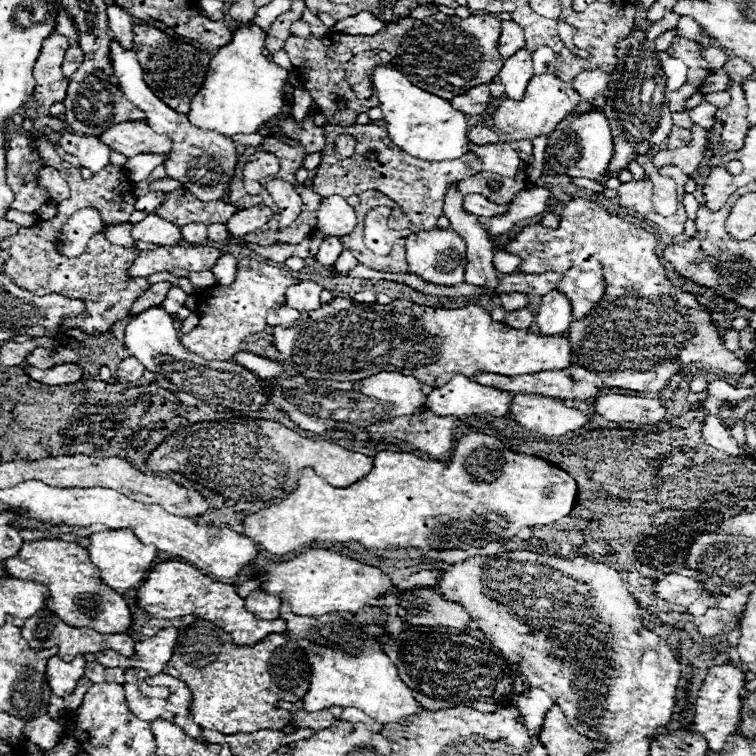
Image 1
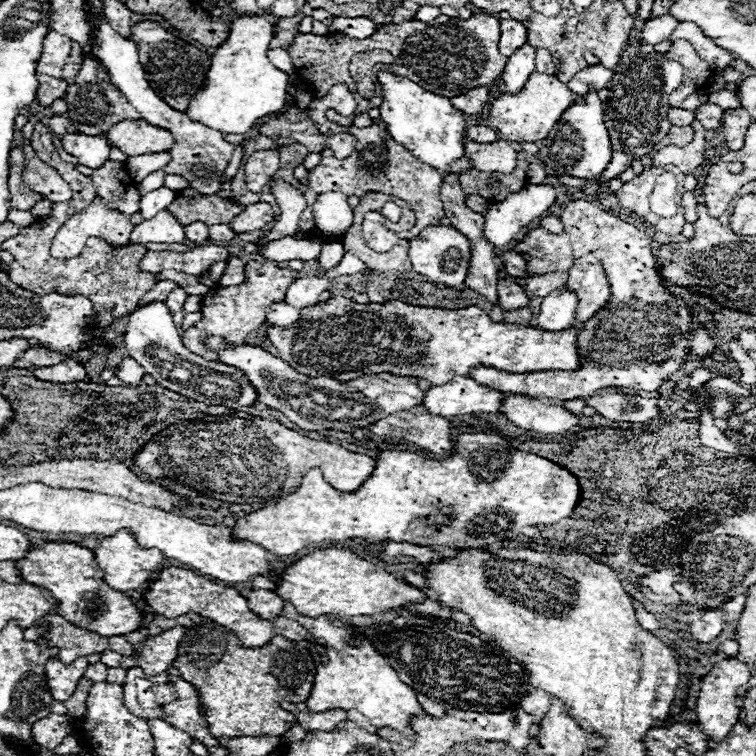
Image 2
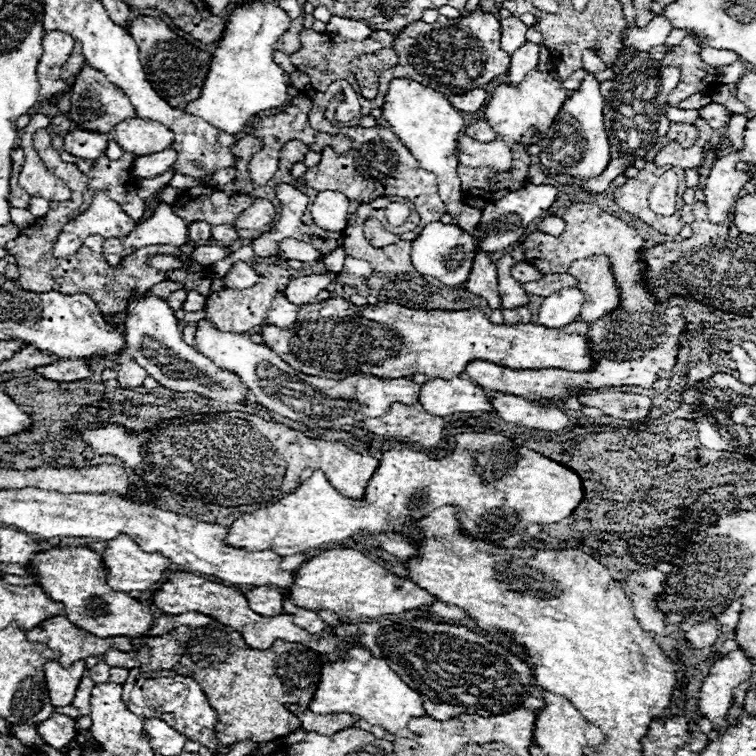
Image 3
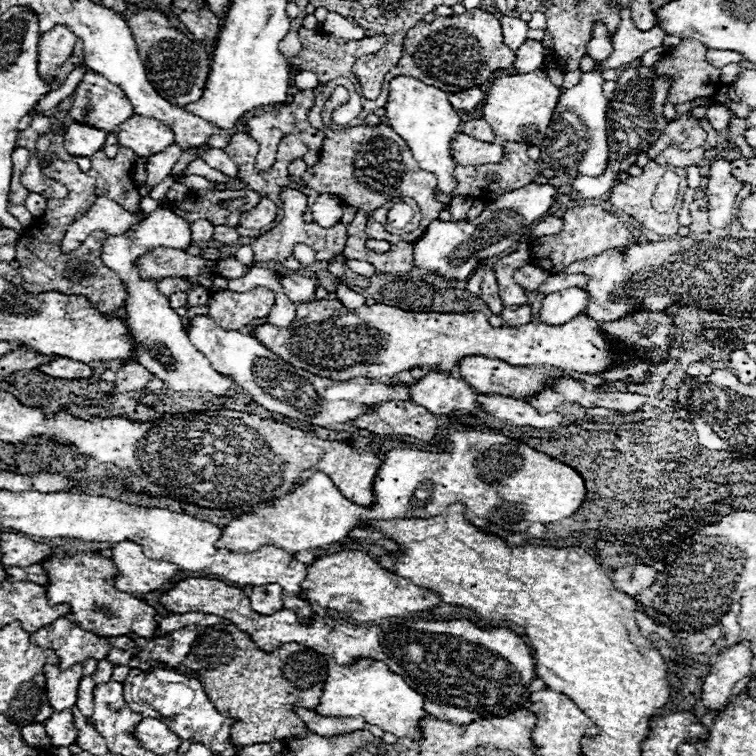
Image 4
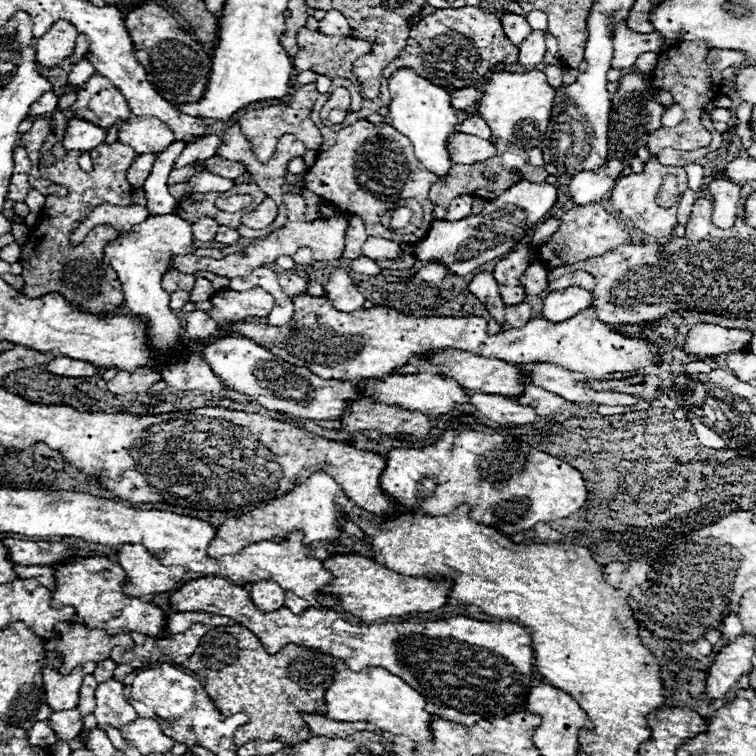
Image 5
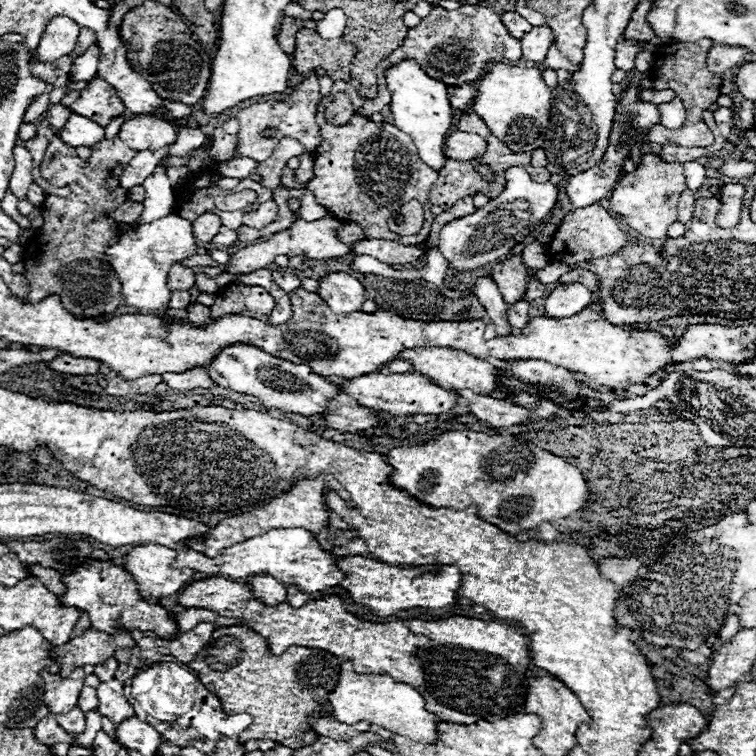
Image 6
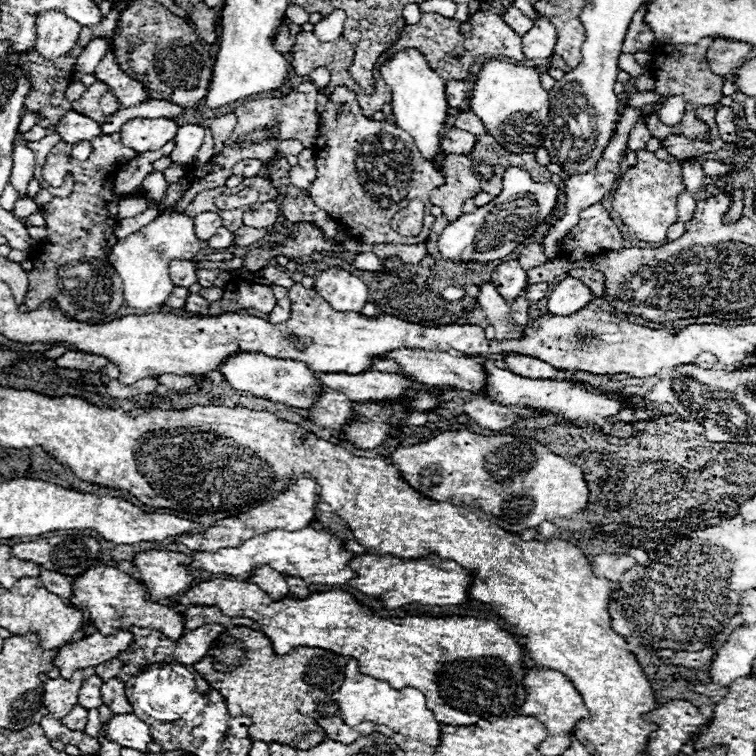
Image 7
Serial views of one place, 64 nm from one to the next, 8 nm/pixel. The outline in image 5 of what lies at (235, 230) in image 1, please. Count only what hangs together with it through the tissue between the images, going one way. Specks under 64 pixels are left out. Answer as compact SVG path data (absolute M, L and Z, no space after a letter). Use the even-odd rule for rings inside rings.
M266 198L254 212L242 216L242 224L248 226L248 228L254 228L254 230L266 228L270 222L274 222L276 212L278 212L278 206L274 204L274 200Z

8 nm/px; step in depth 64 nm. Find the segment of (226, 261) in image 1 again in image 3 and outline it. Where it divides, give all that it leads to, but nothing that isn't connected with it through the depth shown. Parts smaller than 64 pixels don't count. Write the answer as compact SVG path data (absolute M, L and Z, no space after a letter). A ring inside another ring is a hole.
M240 260L234 262L232 268L228 270L228 274L222 278L224 286L240 288L240 290L248 288L248 286L254 286L256 280L258 280L258 274L252 270L252 266L246 264L246 262L240 262Z

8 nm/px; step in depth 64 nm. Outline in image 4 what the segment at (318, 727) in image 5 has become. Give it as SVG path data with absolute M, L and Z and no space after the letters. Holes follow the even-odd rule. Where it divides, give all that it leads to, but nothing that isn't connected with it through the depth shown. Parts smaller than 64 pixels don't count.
M292 708L306 722L306 728L318 736L336 736L344 732L354 732L364 728L362 718L326 718L308 708Z

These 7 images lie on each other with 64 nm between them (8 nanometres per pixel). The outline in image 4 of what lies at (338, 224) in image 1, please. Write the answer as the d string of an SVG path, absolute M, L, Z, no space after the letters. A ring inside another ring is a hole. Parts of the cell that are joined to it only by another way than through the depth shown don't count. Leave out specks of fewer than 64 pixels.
M320 194L310 210L316 224L320 224L322 228L332 228L342 220L346 204L332 194Z

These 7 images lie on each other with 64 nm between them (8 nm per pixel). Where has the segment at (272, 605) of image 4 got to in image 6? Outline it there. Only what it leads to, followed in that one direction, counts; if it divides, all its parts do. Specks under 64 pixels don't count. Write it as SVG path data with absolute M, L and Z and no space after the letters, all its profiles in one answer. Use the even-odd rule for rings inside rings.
M264 574L250 578L248 588L266 606L278 606L286 600L286 588L280 582L276 582L276 578L268 578Z

